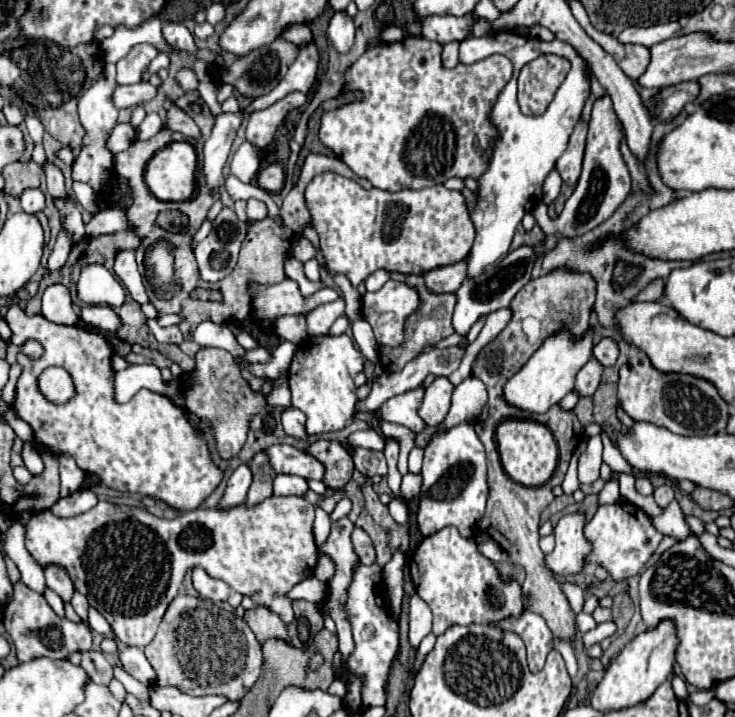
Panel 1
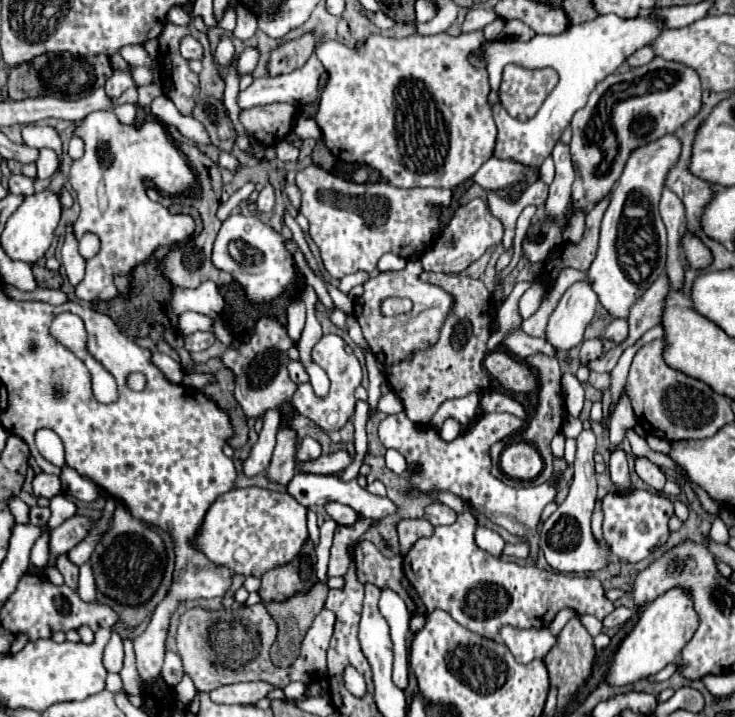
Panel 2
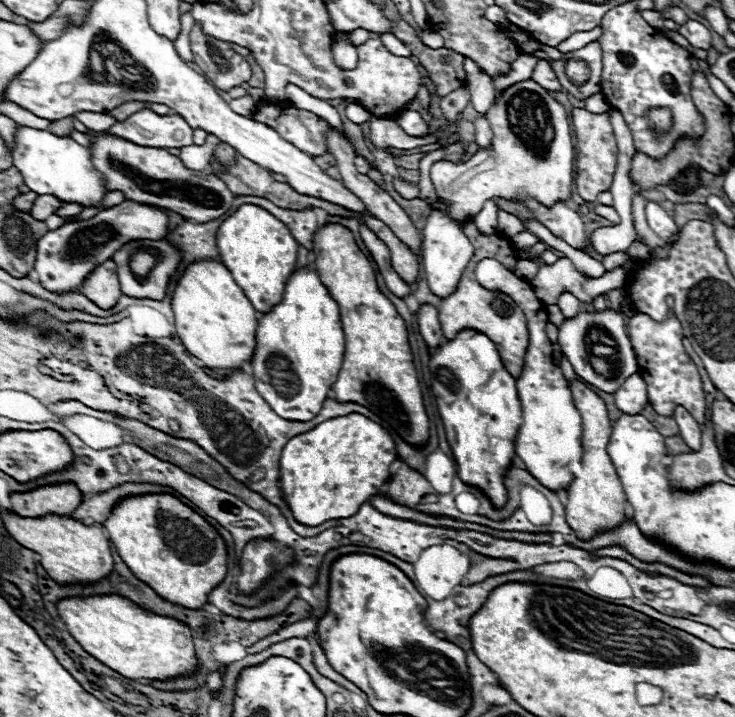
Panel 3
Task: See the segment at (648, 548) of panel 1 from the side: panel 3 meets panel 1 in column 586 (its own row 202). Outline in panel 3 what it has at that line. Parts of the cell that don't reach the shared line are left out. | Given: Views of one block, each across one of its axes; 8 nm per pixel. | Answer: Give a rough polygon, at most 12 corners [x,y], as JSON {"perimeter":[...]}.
{"perimeter":[[530,196],[534,220],[574,248],[584,248],[584,222],[564,202],[546,208]]}

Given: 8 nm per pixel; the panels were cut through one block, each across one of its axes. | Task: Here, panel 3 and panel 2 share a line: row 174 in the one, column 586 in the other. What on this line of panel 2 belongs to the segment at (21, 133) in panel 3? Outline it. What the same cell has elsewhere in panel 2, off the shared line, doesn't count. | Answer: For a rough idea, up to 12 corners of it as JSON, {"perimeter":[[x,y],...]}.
{"perimeter":[[606,14],[558,36],[478,50],[560,74],[528,122],[494,104],[494,156],[538,168],[594,86],[660,34],[654,16]]}

